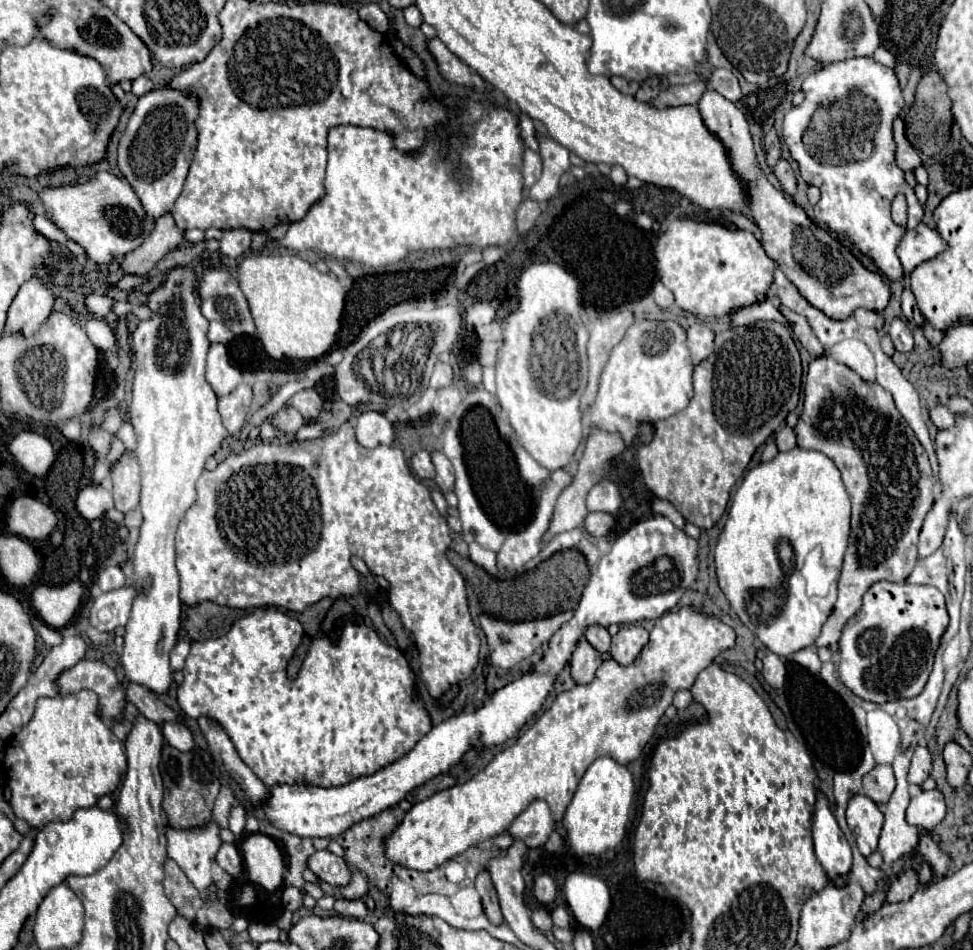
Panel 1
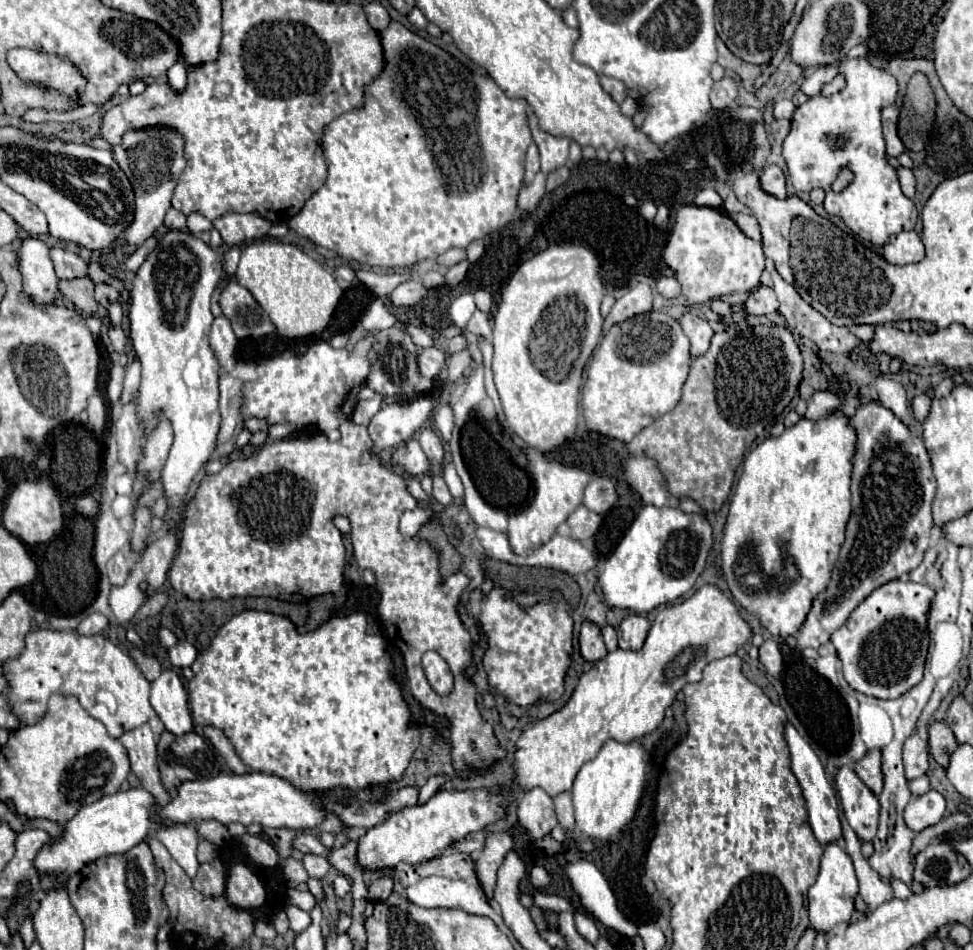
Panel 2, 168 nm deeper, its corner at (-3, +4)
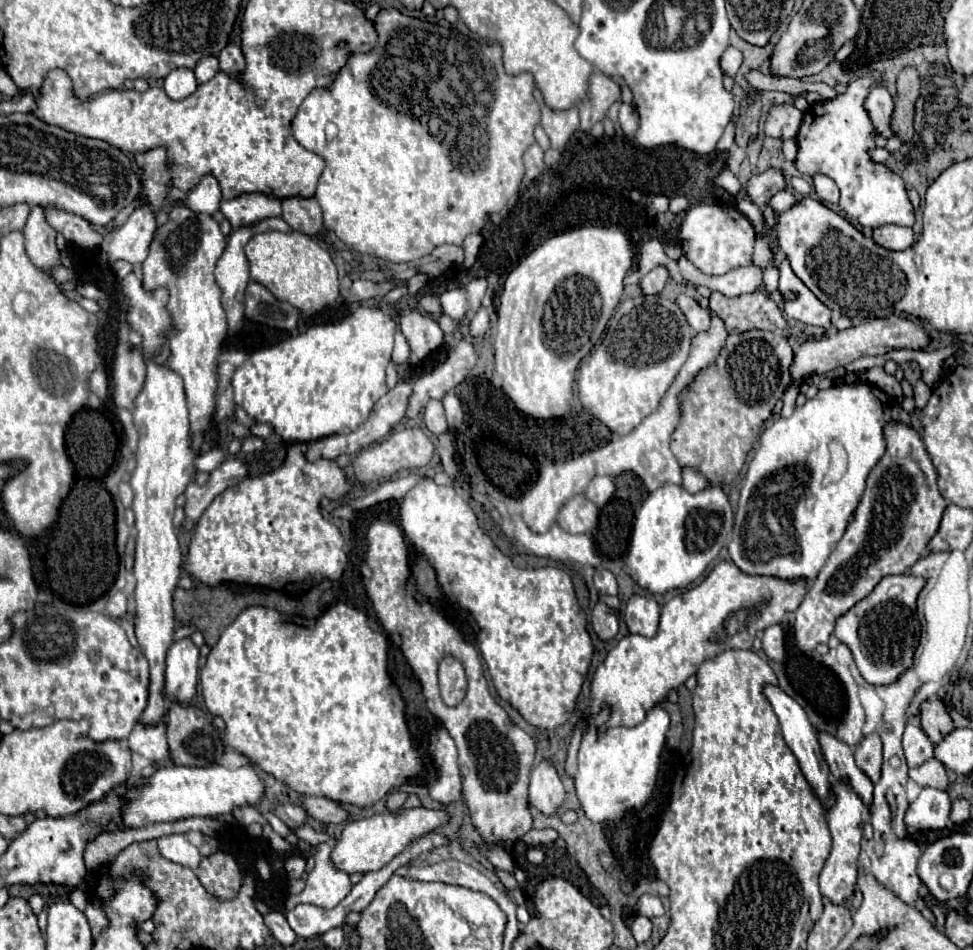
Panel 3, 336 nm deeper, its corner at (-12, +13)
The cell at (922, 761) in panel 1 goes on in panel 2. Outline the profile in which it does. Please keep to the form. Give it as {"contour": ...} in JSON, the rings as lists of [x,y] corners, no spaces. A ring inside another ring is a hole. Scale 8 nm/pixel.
{"contour":[[[913,733],[903,749],[903,765],[907,779],[917,779],[929,769],[929,749],[927,741],[923,741],[917,733]]]}

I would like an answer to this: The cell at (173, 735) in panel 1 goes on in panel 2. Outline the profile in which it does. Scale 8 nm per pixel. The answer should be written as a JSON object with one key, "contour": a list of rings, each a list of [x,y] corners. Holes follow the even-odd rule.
{"contour":[[[167,669],[151,683],[151,705],[165,729],[175,737],[183,737],[193,731],[191,711],[187,707],[187,691],[175,671]]]}

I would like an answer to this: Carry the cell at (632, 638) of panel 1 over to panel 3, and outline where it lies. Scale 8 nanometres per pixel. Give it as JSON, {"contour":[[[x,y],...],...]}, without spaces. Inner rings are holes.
{"contour":[[[634,594],[624,610],[624,620],[632,634],[640,634],[646,638],[656,636],[658,620],[660,620],[660,606],[652,596],[638,596]]]}

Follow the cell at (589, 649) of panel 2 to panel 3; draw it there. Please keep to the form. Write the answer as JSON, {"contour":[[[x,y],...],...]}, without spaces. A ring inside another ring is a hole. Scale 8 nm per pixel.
{"contour":[[[598,602],[592,610],[592,626],[600,640],[612,640],[618,634],[616,612],[610,606],[606,606],[604,602]]]}

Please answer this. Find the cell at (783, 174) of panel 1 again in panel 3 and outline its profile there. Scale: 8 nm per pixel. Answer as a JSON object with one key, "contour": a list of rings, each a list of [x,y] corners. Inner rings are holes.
{"contour":[[[766,170],[762,174],[754,174],[748,182],[746,182],[746,196],[752,204],[756,206],[764,206],[776,192],[784,190],[786,182],[784,182],[784,174],[780,170]]]}

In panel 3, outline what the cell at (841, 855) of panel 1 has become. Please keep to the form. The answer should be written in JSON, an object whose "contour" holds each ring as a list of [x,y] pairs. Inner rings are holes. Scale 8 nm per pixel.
{"contour":[[[766,684],[764,686],[764,696],[766,700],[770,702],[770,706],[774,708],[778,720],[780,720],[780,728],[782,728],[782,736],[788,744],[788,748],[794,752],[794,756],[798,758],[800,762],[800,768],[806,776],[806,780],[810,782],[810,786],[814,788],[816,796],[824,802],[824,806],[828,806],[828,782],[830,782],[830,774],[828,774],[828,766],[824,766],[824,756],[820,754],[820,744],[818,744],[818,738],[816,738],[816,730],[814,726],[808,722],[808,716],[804,714],[804,708],[794,700],[790,698],[784,690],[780,690],[780,686],[774,686],[774,684]]]}

